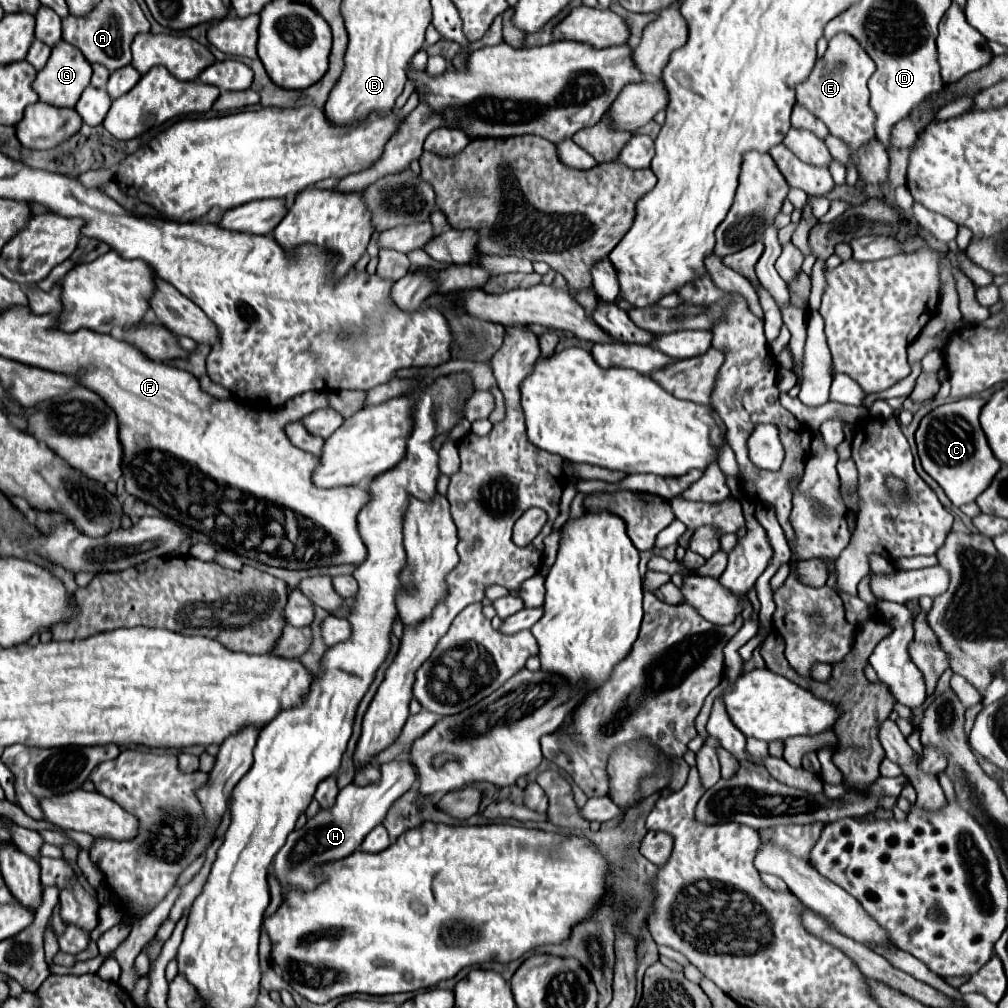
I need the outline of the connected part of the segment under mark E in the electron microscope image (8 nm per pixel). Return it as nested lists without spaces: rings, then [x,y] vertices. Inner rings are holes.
[[[837,33],[823,59],[817,59],[809,77],[797,87],[797,101],[817,115],[831,135],[841,139],[853,151],[875,139],[875,111],[869,105],[867,81],[875,73],[875,61],[849,33]]]

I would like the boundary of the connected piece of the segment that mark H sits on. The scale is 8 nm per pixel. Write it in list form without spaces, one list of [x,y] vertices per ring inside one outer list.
[[[393,759],[385,765],[381,765],[381,777],[377,783],[371,783],[365,787],[349,783],[347,787],[343,787],[339,791],[333,807],[319,809],[319,813],[313,815],[305,823],[305,827],[291,831],[285,847],[275,855],[275,861],[273,861],[273,871],[275,871],[277,879],[281,881],[283,893],[293,885],[303,891],[313,889],[317,885],[317,879],[313,875],[309,875],[311,869],[323,861],[343,859],[343,857],[351,855],[353,851],[357,851],[359,845],[363,843],[365,835],[383,823],[391,805],[413,787],[415,779],[417,779],[417,775],[415,775],[411,761]]]

